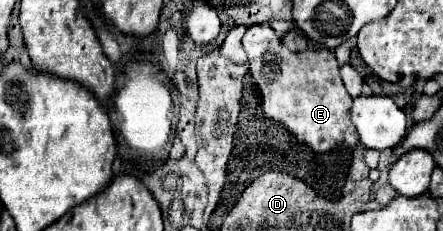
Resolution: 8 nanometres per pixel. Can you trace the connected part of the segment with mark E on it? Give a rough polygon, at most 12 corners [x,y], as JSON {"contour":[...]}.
{"contour":[[242,42],[262,110],[316,152],[356,148],[334,52]]}

